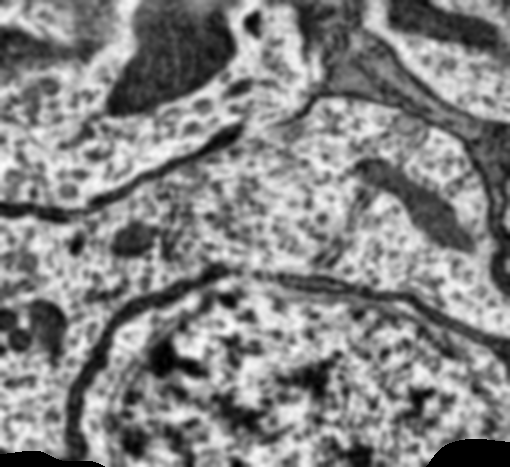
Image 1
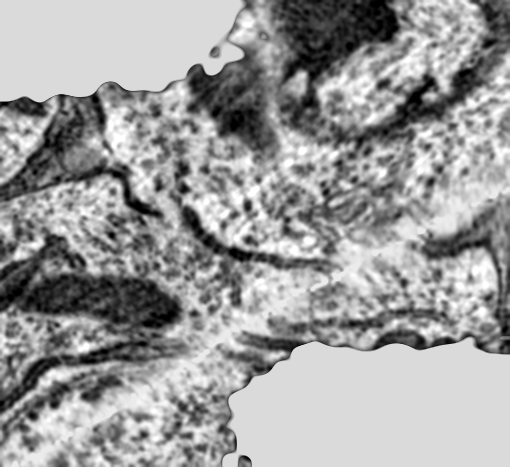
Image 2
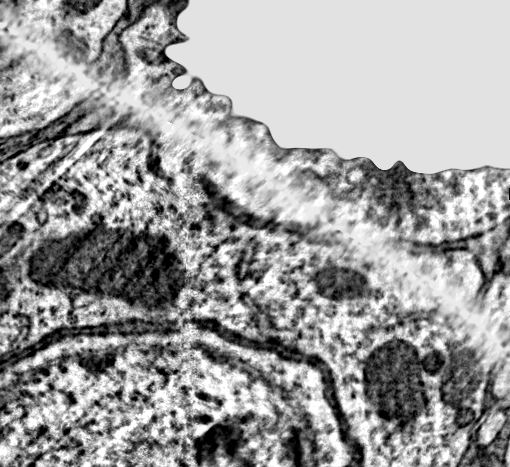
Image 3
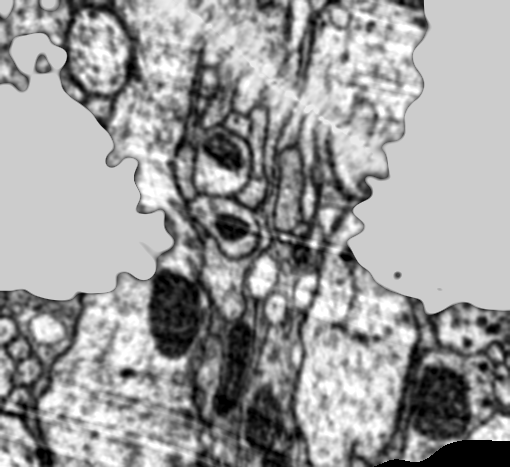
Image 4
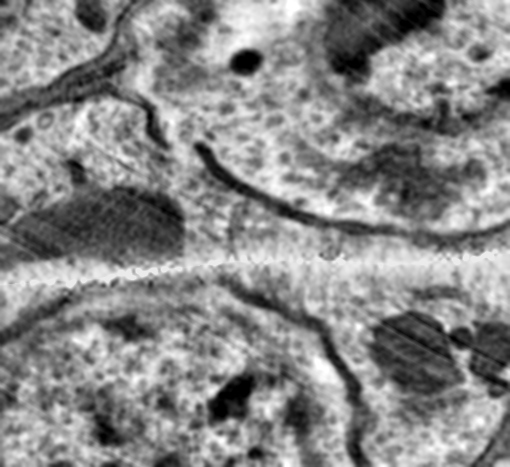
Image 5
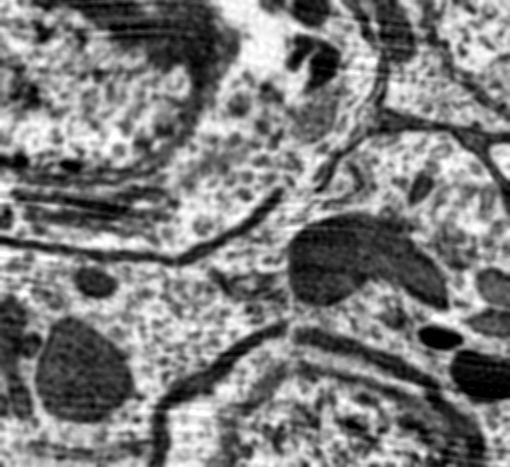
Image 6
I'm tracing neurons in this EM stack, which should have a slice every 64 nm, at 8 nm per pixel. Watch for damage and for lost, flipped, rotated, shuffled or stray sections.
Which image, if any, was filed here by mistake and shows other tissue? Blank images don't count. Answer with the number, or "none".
4

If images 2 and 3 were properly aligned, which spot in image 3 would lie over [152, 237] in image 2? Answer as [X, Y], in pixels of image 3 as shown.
[164, 202]

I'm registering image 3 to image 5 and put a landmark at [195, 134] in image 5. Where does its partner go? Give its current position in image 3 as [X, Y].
[197, 163]

